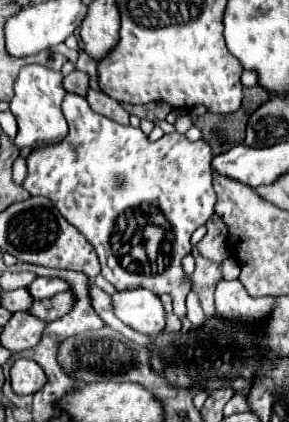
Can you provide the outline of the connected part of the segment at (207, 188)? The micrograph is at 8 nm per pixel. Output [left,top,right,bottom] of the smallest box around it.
[23,94,215,318]

